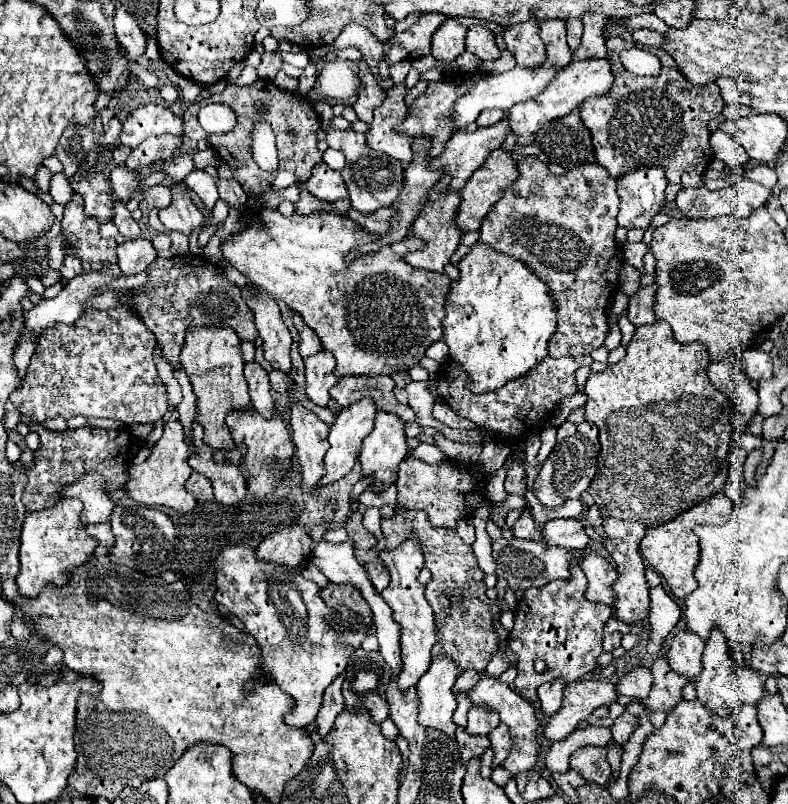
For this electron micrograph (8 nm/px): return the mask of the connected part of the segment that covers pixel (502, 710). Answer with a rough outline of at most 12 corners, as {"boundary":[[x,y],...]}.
{"boundary":[[497,678],[465,696],[509,726],[513,746],[501,766],[529,772],[537,762],[533,706]]}

